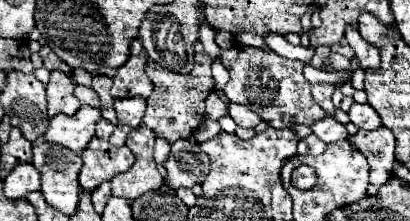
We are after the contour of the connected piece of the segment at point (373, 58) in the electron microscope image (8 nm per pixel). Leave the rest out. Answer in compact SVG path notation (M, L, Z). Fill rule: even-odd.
M348 28L346 30L346 40L352 46L352 50L356 52L360 68L366 70L366 68L378 68L380 66L380 52L378 52L378 48L374 44L366 42L356 28Z

